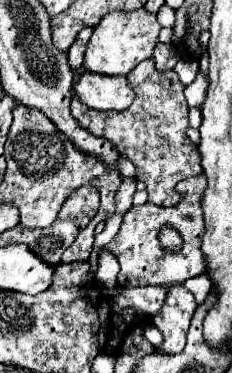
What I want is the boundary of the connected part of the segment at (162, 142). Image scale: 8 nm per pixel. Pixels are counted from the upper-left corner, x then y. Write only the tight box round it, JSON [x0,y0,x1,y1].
[71,59,201,207]

